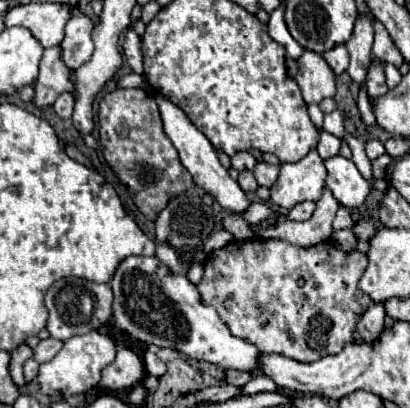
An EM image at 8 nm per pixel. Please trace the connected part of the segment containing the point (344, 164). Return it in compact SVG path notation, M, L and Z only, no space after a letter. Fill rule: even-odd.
M341 155L325 159L325 167L327 167L327 189L331 189L333 197L343 207L349 209L361 207L365 197L371 193L371 189L385 192L389 186L383 179L374 181L365 179L355 167L355 163Z

